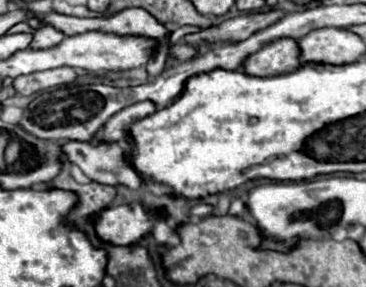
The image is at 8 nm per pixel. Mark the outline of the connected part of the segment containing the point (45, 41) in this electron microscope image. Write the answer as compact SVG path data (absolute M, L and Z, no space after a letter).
M41 26L41 28L35 32L35 38L33 38L33 42L31 42L31 48L35 48L35 50L53 48L53 46L57 46L63 38L65 38L65 34L59 32L57 28L53 28L53 26Z

